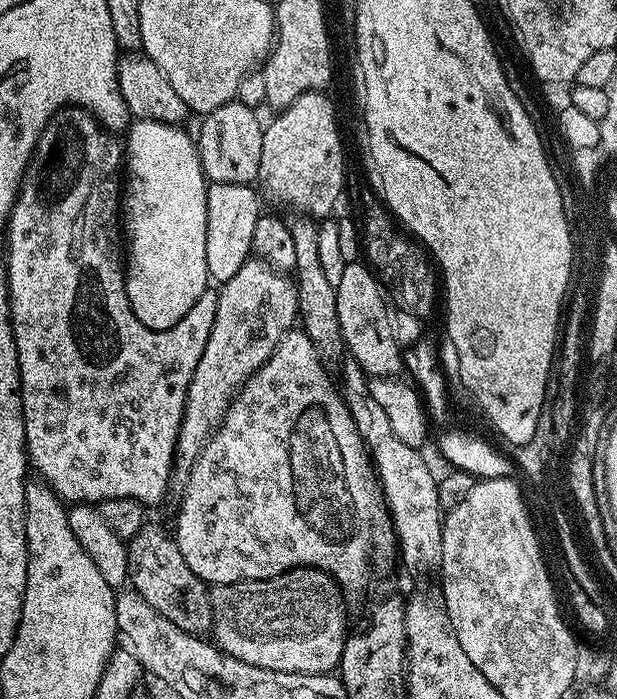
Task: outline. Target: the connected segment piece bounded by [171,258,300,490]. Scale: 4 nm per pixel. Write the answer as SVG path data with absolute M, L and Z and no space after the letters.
M249 258L242 266L242 270L234 274L234 278L223 281L221 288L224 289L219 289L218 292L218 314L214 314L214 330L210 330L210 342L206 342L206 350L202 350L202 358L198 358L198 370L194 370L194 378L190 378L186 394L184 417L180 423L176 459L172 469L171 487L176 490L183 490L188 484L188 474L194 462L223 420L228 405L232 403L241 386L268 361L280 339L293 331L298 320L300 299L296 297L295 283L287 275L278 274L276 269L271 268L264 260Z

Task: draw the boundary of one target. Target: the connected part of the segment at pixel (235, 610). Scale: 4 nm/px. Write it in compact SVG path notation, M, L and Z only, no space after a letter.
M294 568L291 572L283 572L282 575L269 580L243 580L237 584L218 584L214 588L214 643L220 651L230 654L242 662L250 662L250 666L279 672L305 672L311 676L323 676L340 667L340 655L346 639L344 600L346 600L345 593L340 591L336 581L318 568Z

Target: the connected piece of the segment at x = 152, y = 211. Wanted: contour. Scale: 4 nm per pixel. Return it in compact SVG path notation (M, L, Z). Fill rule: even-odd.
M136 120L127 129L128 144L126 140L126 179L122 184L122 232L126 237L126 294L138 322L150 326L161 332L172 328L187 314L190 306L198 302L198 298L210 288L210 277L206 266L206 194L208 193L209 181L204 175L200 165L200 154L197 145L184 133L183 127L174 124L163 124L153 120Z

